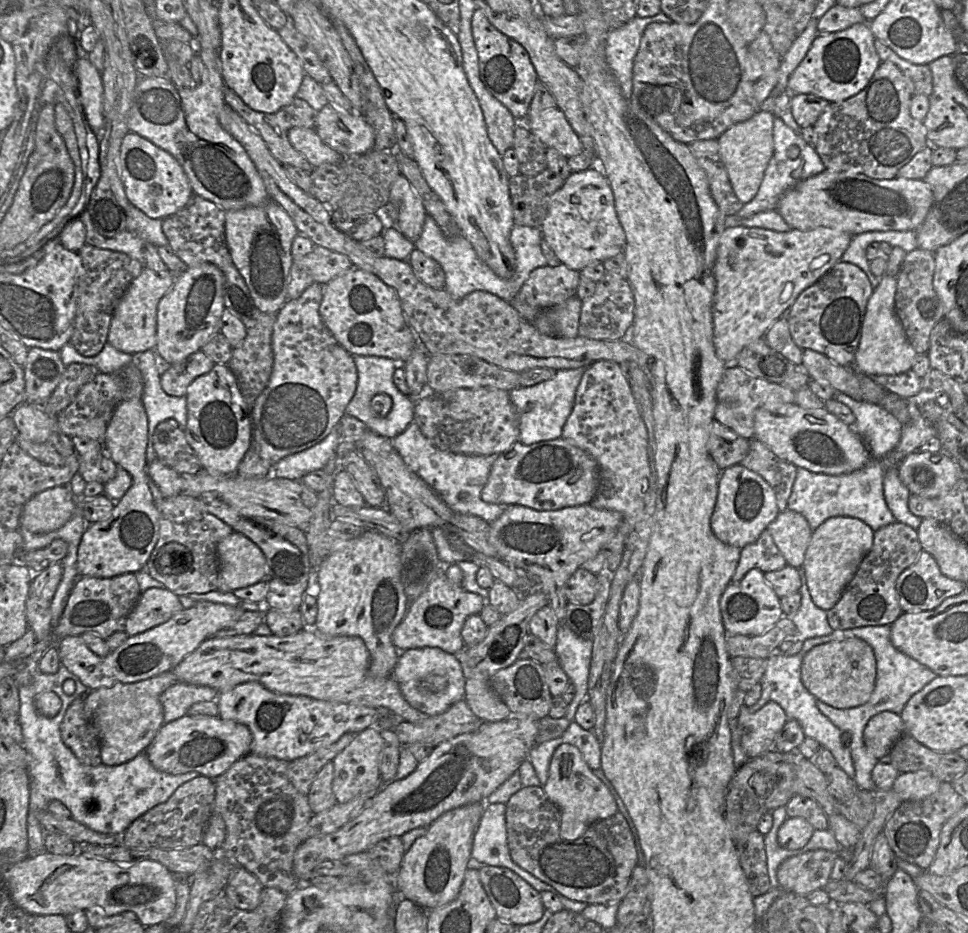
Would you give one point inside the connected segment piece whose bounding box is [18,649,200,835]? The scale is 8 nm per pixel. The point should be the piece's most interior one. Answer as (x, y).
(106, 799)

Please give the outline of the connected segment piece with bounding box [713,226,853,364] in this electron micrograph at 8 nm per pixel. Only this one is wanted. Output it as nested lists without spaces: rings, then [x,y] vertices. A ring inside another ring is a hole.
[[[731,226],[727,227],[720,235],[717,251],[716,261],[714,264],[714,277],[716,280],[716,292],[713,305],[713,344],[717,357],[725,364],[732,364],[736,361],[741,350],[763,337],[770,326],[780,319],[783,312],[790,309],[795,302],[799,294],[816,283],[822,278],[836,263],[841,261],[843,253],[848,248],[853,236],[842,231],[838,231],[832,228],[817,228],[809,231],[801,231],[796,229],[790,229],[787,232],[776,232],[772,230],[762,228],[747,228],[744,226]]]

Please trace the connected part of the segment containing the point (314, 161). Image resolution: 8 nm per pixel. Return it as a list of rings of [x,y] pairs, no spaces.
[[[293,127],[288,137],[314,168],[325,163],[339,163],[346,157],[324,143],[314,128]]]

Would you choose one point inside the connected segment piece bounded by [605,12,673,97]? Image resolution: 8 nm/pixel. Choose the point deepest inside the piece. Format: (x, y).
(622, 44)

